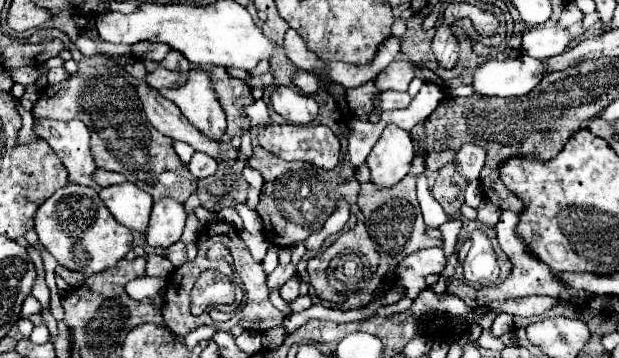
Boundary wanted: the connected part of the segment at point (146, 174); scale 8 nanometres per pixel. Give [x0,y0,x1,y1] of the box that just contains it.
[33,34,197,204]

